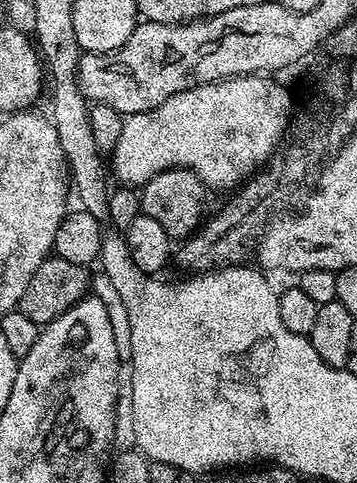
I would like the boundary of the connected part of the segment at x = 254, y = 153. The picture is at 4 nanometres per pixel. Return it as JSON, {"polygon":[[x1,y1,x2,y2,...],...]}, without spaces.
{"polygon":[[249,74,244,81,231,82,226,78,224,82,196,84,185,92,169,96,165,104,149,112,126,115,121,128,121,140,117,140,114,150,109,154,110,169,115,169,116,176,123,181,120,183,127,188,142,188,163,170,171,169,200,173,216,186,231,185,235,179,247,174,256,162,262,162,283,128,287,97,284,97,282,85,269,79,267,76]]}

